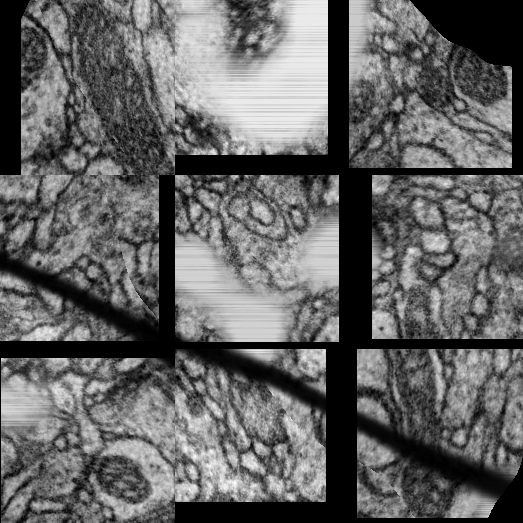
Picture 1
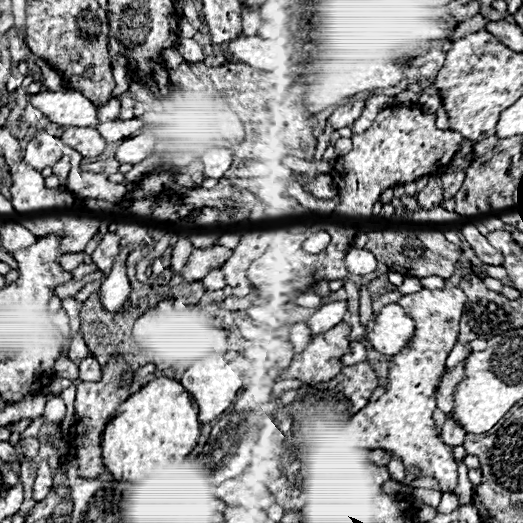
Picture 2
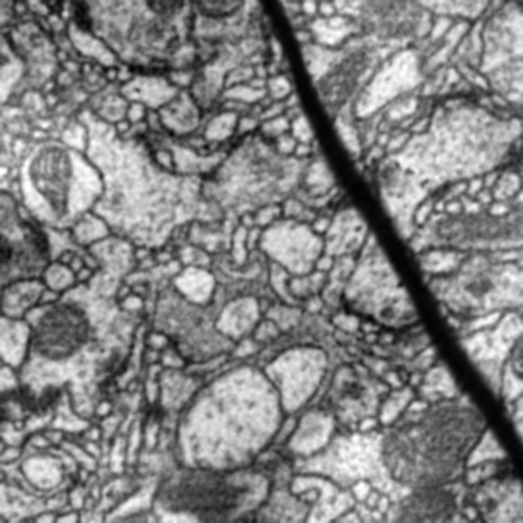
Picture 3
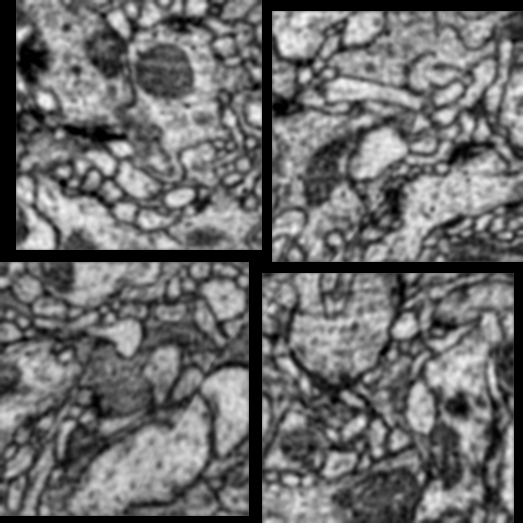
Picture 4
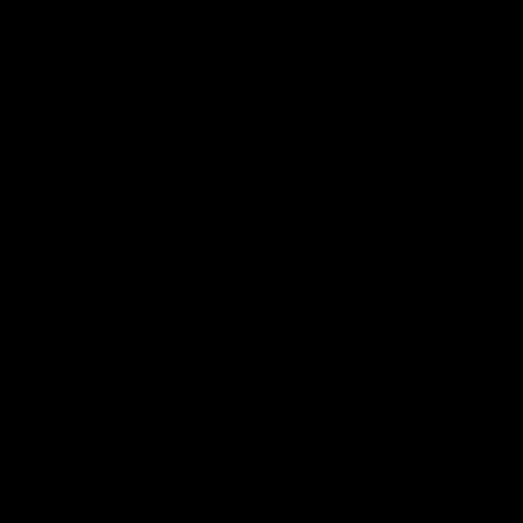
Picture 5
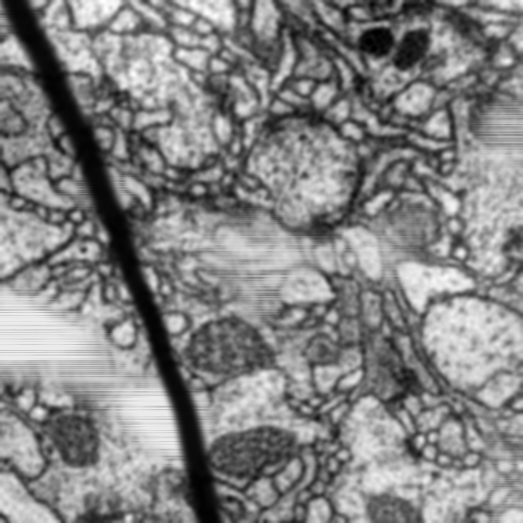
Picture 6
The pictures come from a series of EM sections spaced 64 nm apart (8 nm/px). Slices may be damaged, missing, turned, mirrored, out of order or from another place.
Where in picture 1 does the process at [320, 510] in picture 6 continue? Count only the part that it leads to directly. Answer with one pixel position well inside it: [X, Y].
[185, 493]

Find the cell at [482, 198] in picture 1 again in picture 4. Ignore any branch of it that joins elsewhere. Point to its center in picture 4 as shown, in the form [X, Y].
[398, 441]

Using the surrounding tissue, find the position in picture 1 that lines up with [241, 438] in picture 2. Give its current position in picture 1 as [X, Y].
[419, 361]

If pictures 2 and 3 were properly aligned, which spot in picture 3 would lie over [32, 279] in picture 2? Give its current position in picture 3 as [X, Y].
[108, 271]

